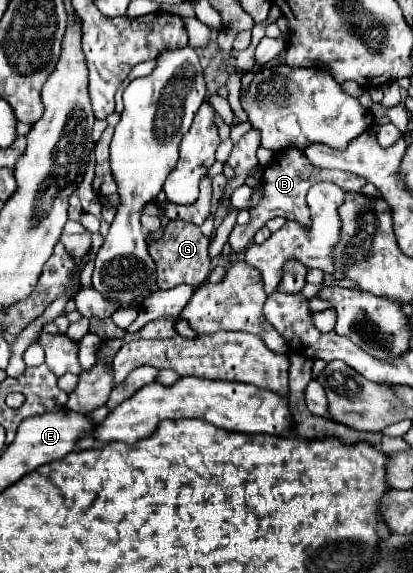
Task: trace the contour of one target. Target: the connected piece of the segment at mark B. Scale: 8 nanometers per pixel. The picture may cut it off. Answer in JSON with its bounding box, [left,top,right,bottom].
[228,148,366,252]

